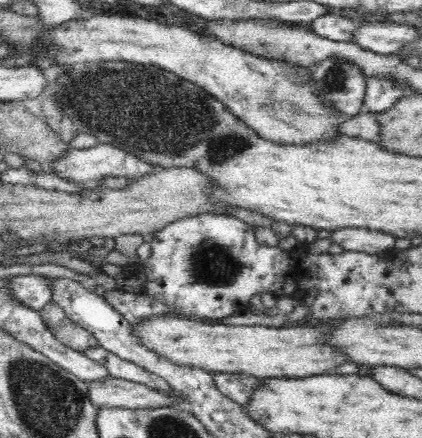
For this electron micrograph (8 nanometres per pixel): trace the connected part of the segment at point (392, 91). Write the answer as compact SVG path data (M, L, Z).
M383 76L368 77L363 110L376 114L383 113L391 109L405 95L405 86L397 80Z

